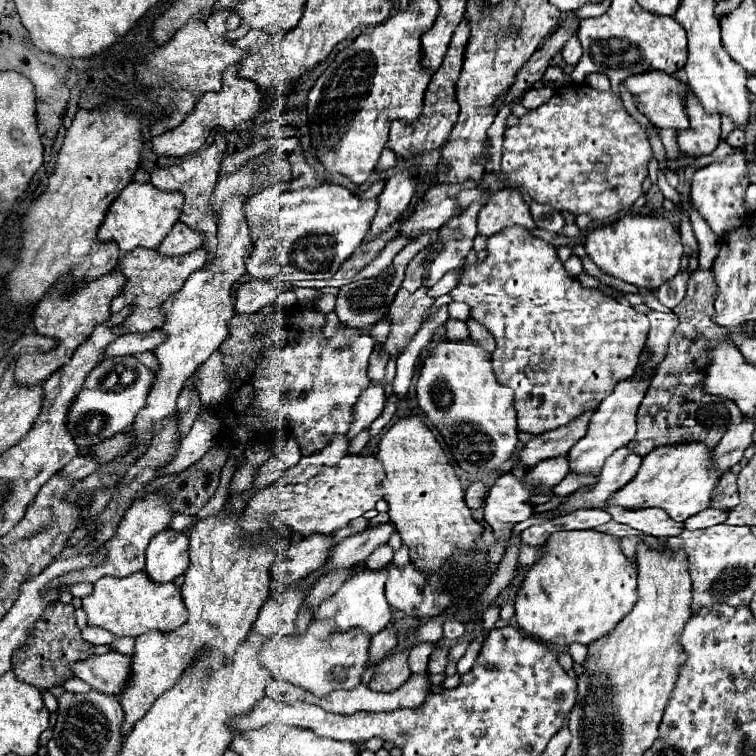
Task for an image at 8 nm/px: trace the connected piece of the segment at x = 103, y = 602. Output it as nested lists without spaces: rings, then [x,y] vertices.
[[[136,572],[126,578],[100,578],[94,592],[82,600],[90,626],[102,626],[116,636],[140,636],[150,630],[174,630],[188,620],[188,610],[180,590],[172,584],[154,584],[146,572]]]

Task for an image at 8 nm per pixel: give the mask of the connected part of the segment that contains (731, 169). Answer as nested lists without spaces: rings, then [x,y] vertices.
[[[732,154],[722,162],[712,162],[704,168],[698,168],[692,178],[692,190],[690,190],[690,200],[696,212],[708,222],[712,232],[716,236],[728,236],[734,232],[746,218],[746,206],[744,206],[744,196],[748,188],[748,178],[746,178],[746,158],[742,154]]]

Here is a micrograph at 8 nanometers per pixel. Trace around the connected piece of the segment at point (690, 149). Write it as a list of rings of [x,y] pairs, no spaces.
[[[688,94],[686,112],[690,118],[690,128],[678,132],[678,146],[690,158],[700,158],[714,152],[720,144],[720,116],[706,114],[698,104],[694,94]]]

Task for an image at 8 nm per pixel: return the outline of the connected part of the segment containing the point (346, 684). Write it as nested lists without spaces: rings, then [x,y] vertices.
[[[315,621],[302,634],[270,636],[262,648],[260,660],[276,680],[286,680],[310,690],[318,698],[326,698],[334,690],[352,690],[360,684],[370,660],[370,634],[360,628],[339,632],[335,622]]]

